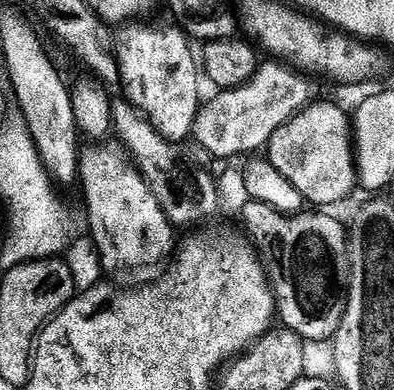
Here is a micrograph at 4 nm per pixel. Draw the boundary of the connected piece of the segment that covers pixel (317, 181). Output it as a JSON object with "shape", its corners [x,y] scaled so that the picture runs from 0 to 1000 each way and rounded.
{"shape":[[[797,262],[731,308],[678,369],[678,405],[749,485],[777,523],[807,521],[807,533],[835,536],[843,521],[876,510],[911,467],[901,426],[901,387],[891,374],[891,305],[845,264]]]}

